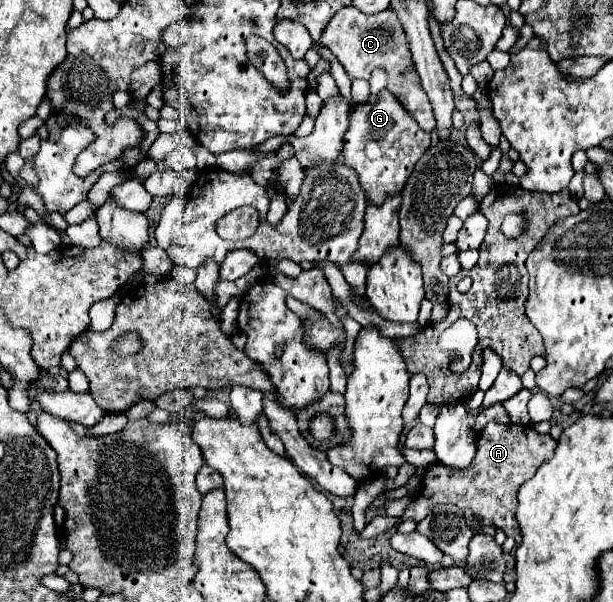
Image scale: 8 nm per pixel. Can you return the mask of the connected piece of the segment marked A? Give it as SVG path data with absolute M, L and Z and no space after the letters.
M490 421L478 433L478 451L470 467L448 469L446 465L440 465L440 461L426 467L426 473L420 481L420 493L408 503L400 521L410 519L418 523L430 513L434 505L452 503L462 509L472 509L474 515L482 517L484 525L492 523L500 527L506 533L506 537L514 537L516 541L520 541L520 529L516 523L518 489L536 473L538 463L550 459L554 449L556 441L546 433L538 433L530 425L500 425L496 421Z

